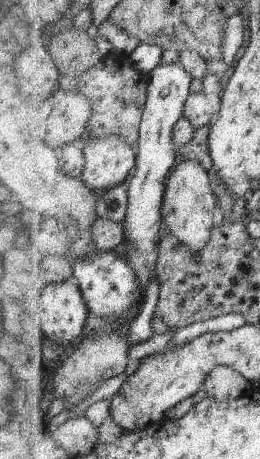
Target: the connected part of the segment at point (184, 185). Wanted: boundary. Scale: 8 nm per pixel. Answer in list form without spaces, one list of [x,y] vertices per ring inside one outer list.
[[[187,160],[174,169],[167,185],[163,208],[165,228],[173,236],[177,236],[185,246],[189,246],[191,251],[198,254],[208,246],[215,231],[215,209],[218,198],[211,187],[209,173],[200,162]]]

